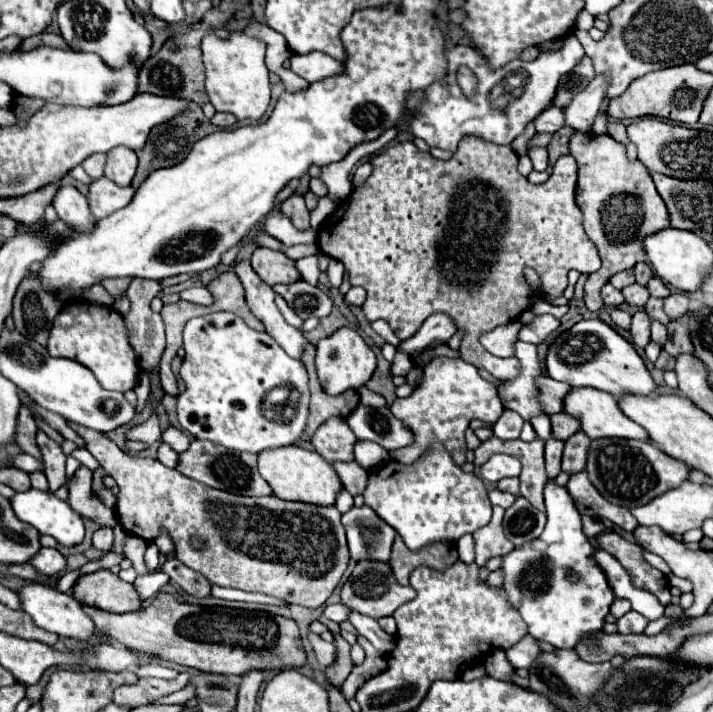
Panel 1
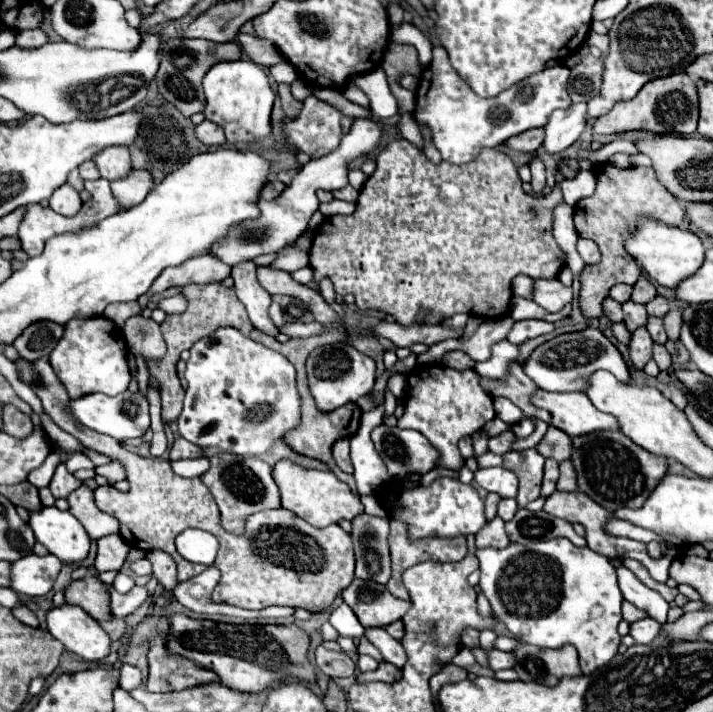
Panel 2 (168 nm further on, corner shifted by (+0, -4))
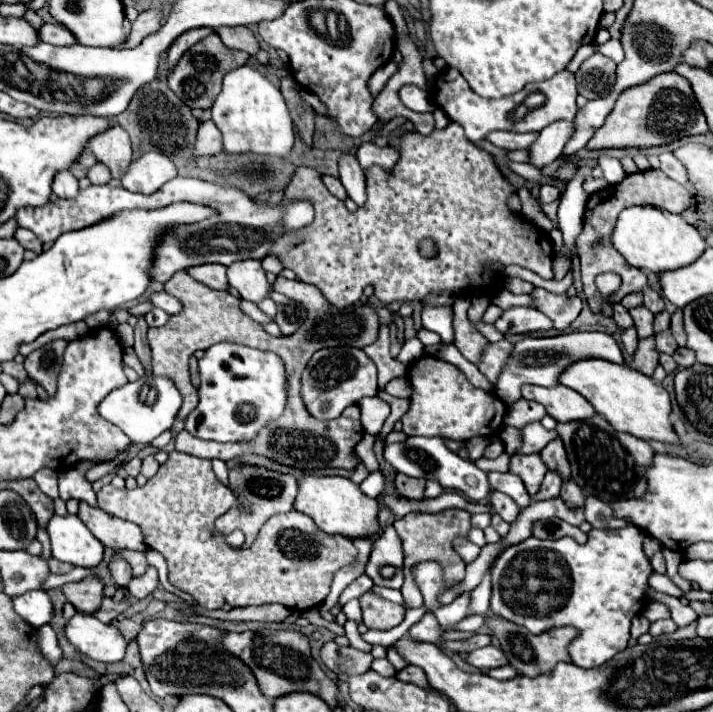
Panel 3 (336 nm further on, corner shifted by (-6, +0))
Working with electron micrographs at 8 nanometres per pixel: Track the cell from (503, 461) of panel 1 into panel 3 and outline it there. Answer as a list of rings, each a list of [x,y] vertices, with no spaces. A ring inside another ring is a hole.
[[[490,471],[488,473],[488,481],[490,481],[494,491],[502,491],[502,493],[510,495],[520,507],[528,507],[530,505],[532,499],[530,499],[524,483],[520,481],[520,477],[516,477],[514,473],[510,473],[510,471],[506,471],[506,473]]]

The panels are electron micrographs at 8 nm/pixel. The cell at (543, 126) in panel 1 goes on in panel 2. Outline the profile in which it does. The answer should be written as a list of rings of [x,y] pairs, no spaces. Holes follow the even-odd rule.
[[[528,129],[528,131],[520,133],[520,135],[510,137],[504,145],[510,147],[510,149],[514,149],[514,151],[534,153],[542,145],[542,129]]]

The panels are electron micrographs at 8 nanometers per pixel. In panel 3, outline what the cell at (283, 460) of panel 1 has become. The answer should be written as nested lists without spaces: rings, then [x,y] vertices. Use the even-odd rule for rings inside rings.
[[[302,475],[298,479],[298,495],[294,509],[306,513],[324,533],[340,533],[346,537],[370,537],[378,529],[378,501],[364,497],[360,487],[346,477],[314,477]]]

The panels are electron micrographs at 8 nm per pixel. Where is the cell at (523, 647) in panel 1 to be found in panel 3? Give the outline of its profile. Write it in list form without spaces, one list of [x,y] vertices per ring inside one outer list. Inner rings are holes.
[[[488,645],[488,647],[468,653],[466,661],[478,669],[494,669],[494,667],[508,665],[508,657],[504,657],[504,651],[494,645]]]

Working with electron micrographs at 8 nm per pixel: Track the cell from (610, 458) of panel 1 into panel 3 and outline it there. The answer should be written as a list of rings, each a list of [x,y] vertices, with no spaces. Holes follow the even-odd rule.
[[[594,415],[586,421],[558,423],[556,431],[566,445],[566,453],[572,465],[572,479],[586,495],[594,495],[604,503],[612,503],[620,499],[636,499],[646,493],[646,471],[654,457],[650,443],[640,441],[630,433],[612,429],[600,415]]]

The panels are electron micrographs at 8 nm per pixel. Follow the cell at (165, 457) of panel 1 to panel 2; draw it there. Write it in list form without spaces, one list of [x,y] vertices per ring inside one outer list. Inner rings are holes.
[[[206,457],[200,459],[184,459],[184,461],[174,461],[172,463],[174,473],[184,475],[184,477],[194,477],[194,475],[202,475],[210,469],[210,461]]]

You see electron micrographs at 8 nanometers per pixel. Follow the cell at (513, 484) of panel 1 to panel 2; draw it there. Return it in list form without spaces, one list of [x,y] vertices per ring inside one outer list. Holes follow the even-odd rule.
[[[488,493],[486,501],[484,501],[484,513],[486,513],[486,519],[492,521],[496,517],[496,505],[498,505],[500,497],[496,493]]]

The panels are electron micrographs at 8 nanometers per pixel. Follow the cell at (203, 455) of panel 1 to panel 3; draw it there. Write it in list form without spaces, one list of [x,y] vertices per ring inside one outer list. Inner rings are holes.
[[[236,463],[234,467],[230,467],[228,487],[232,489],[232,493],[236,493],[240,507],[230,509],[228,513],[220,515],[216,519],[216,529],[224,535],[230,535],[232,531],[240,529],[246,537],[242,547],[252,545],[252,541],[256,539],[260,527],[264,525],[264,521],[268,521],[268,517],[272,517],[276,513],[290,511],[292,503],[296,499],[296,493],[298,493],[296,477],[292,477],[288,473],[278,473],[278,471],[272,471],[272,469],[266,469],[266,467],[258,467],[258,465],[246,465],[246,463]],[[246,507],[248,507],[248,511],[246,511]]]

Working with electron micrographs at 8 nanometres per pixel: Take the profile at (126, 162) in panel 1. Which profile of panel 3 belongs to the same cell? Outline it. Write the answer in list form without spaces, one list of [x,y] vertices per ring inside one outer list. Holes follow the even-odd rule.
[[[114,125],[108,131],[94,135],[88,143],[88,149],[96,155],[100,163],[110,169],[114,179],[120,179],[132,163],[132,145],[128,133],[124,133],[120,125]]]

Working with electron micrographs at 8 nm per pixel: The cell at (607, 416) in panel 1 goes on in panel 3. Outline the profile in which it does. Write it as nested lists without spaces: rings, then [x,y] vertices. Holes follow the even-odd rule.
[[[524,385],[522,397],[544,405],[546,413],[554,417],[558,423],[584,421],[596,415],[596,409],[592,409],[592,403],[586,397],[582,397],[578,391],[568,389],[566,385],[556,385],[556,387]]]

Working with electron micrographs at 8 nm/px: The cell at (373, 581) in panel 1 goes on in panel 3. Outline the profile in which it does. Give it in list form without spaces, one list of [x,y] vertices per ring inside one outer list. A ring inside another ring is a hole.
[[[366,591],[360,597],[362,605],[362,619],[368,629],[392,629],[402,623],[406,607],[396,605],[374,591]]]

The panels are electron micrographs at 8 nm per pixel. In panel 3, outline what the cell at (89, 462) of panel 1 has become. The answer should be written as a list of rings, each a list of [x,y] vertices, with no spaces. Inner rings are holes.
[[[150,455],[150,457],[146,457],[146,459],[142,459],[142,467],[140,467],[140,473],[146,477],[146,479],[150,479],[150,477],[154,477],[156,475],[156,471],[158,471],[158,461]]]

